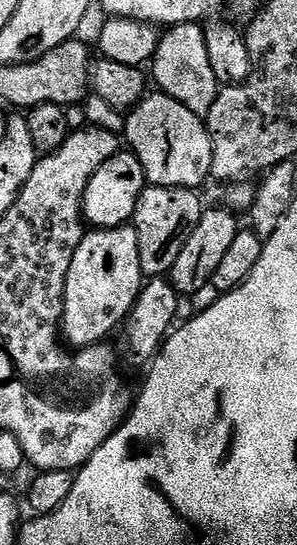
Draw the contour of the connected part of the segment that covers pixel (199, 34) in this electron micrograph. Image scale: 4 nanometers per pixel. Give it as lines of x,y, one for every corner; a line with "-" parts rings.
175,23
167,35
159,38
158,47
150,63
150,73
163,94
180,101
192,113
205,117
212,109
220,90
216,73
212,73
212,61
208,61
208,45
205,30
197,23

